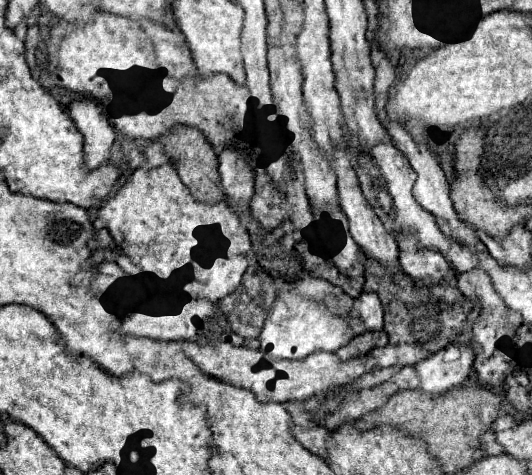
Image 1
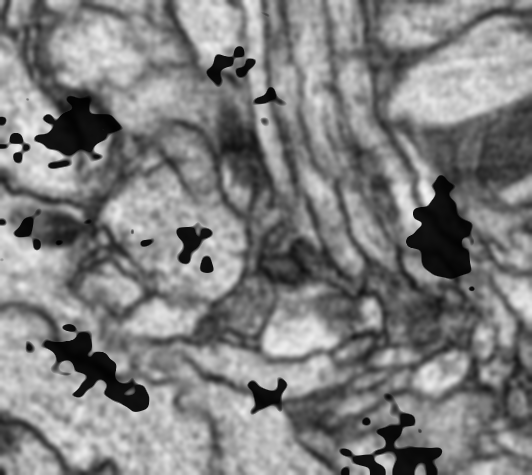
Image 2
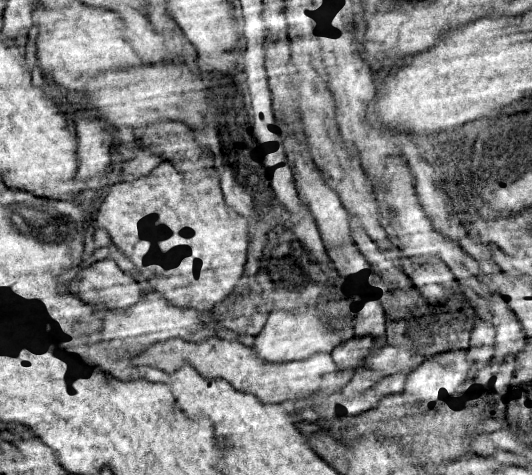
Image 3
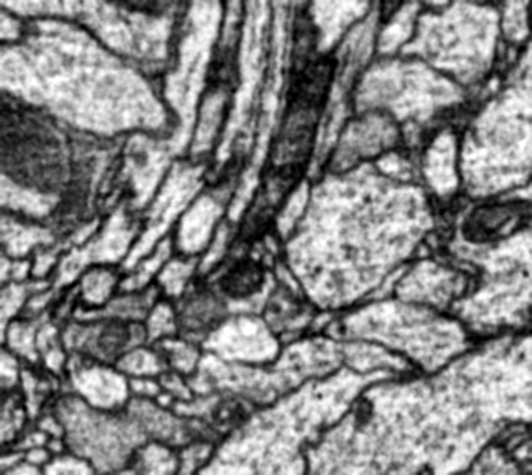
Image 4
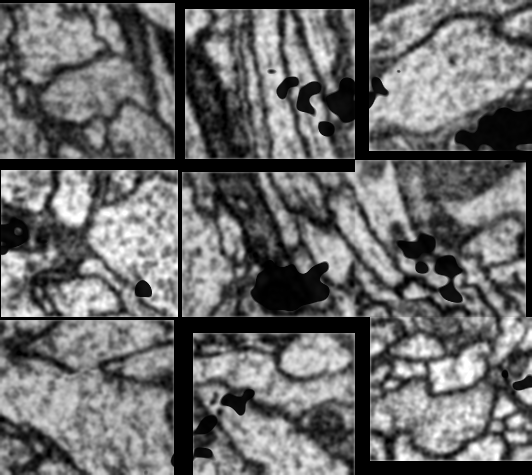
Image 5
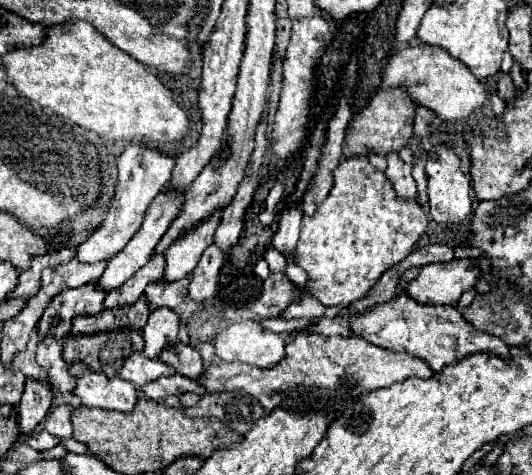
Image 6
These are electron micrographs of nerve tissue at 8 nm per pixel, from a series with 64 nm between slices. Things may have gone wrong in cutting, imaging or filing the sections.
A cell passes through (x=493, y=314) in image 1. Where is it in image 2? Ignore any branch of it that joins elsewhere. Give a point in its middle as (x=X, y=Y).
(x=483, y=338)

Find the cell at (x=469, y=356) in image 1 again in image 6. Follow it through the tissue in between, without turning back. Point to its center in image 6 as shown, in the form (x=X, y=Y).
(x=97, y=391)

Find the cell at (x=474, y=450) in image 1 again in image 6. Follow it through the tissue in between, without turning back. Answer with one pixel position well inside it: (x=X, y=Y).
(x=148, y=440)

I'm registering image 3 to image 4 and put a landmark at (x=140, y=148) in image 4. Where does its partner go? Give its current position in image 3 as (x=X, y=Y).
(x=391, y=148)

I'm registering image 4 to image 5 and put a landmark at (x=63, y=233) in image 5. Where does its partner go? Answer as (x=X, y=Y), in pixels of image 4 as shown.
(x=455, y=218)

